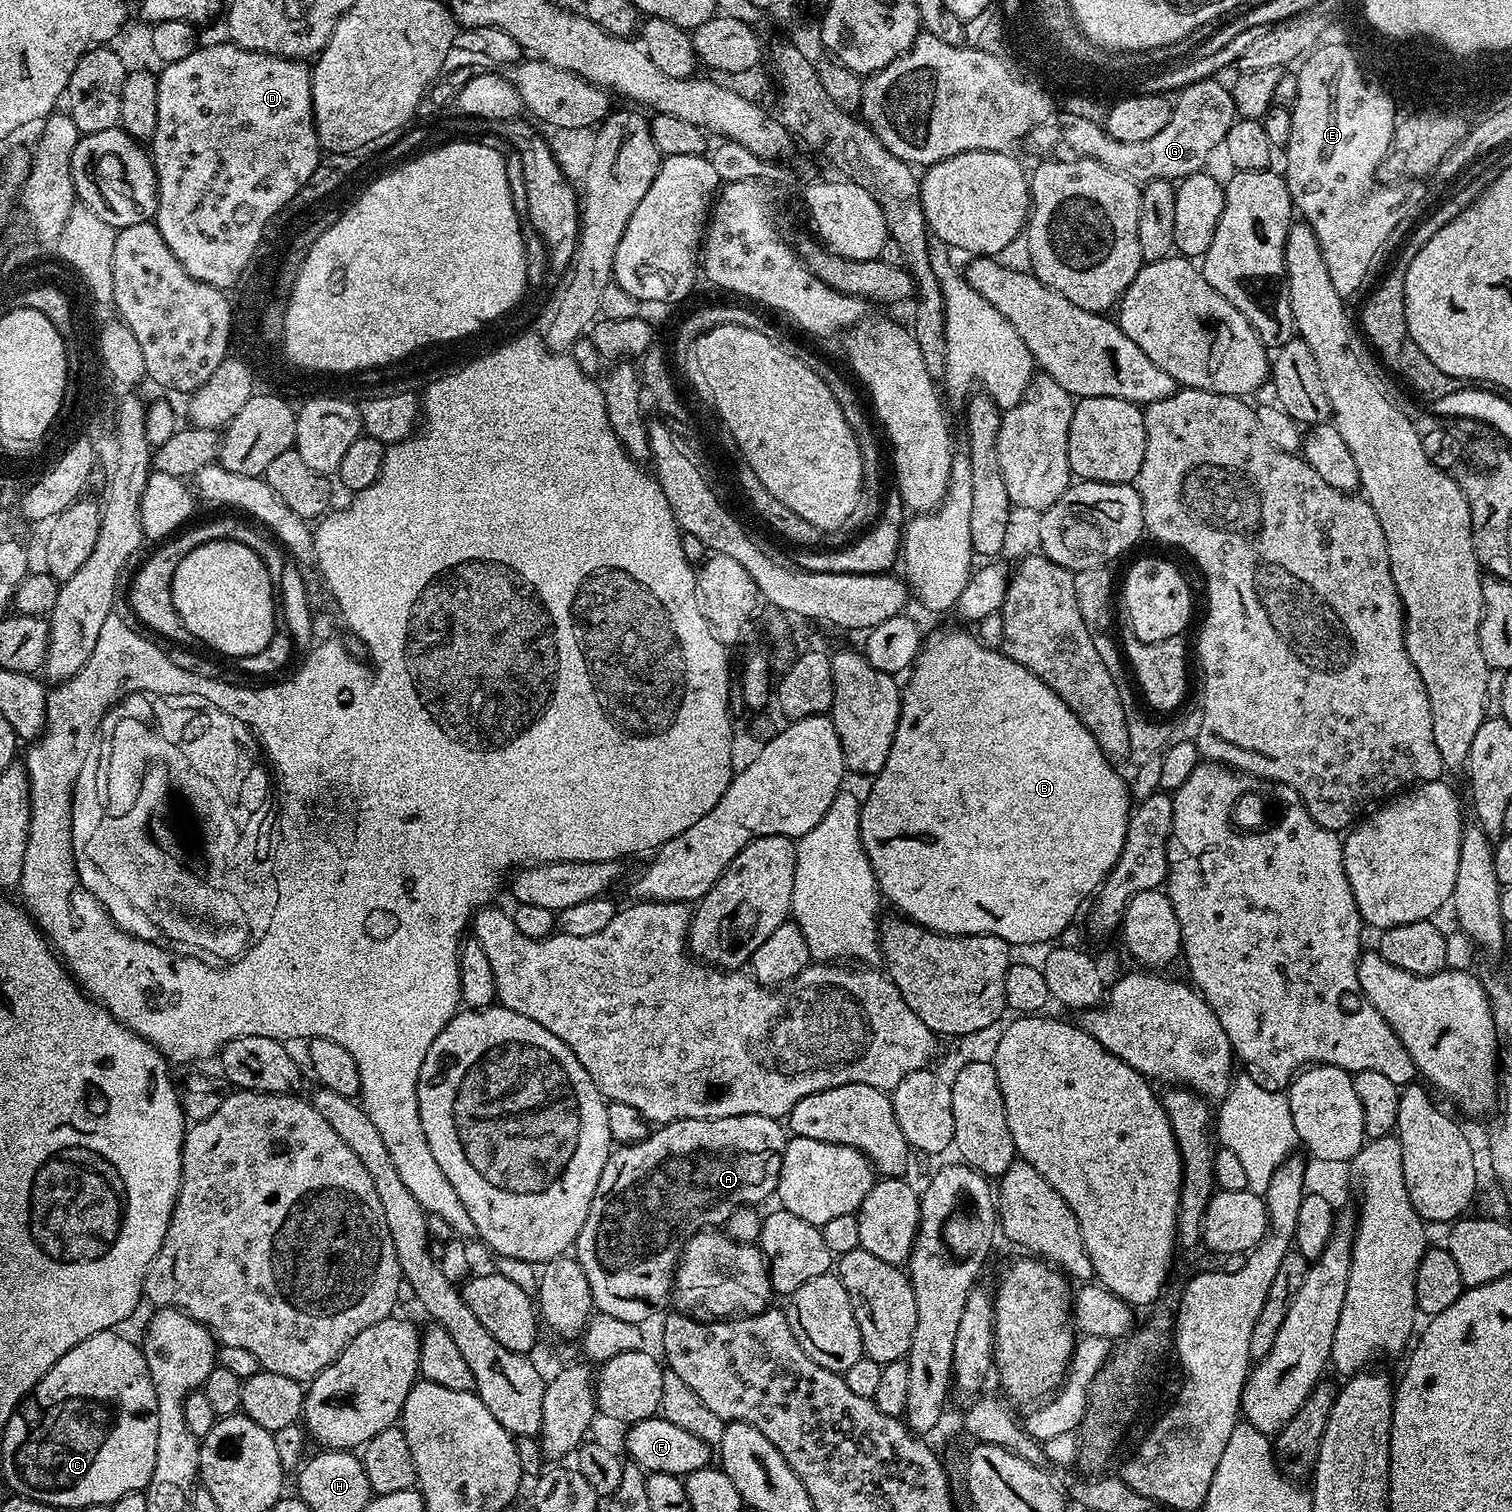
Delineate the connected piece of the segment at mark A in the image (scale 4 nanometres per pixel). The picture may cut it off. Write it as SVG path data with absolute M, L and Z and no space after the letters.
M742 1114L730 1118L714 1118L713 1120L675 1120L669 1124L661 1124L648 1137L640 1138L633 1144L621 1143L610 1153L606 1166L602 1166L602 1178L598 1178L598 1190L594 1190L594 1198L590 1202L590 1210L586 1214L586 1222L578 1234L574 1245L574 1258L582 1266L582 1274L586 1274L586 1282L590 1282L590 1294L595 1311L602 1316L622 1318L622 1322L643 1325L644 1320L651 1318L655 1312L663 1313L672 1300L674 1273L678 1259L677 1249L668 1248L672 1239L679 1232L691 1234L709 1226L720 1226L731 1216L731 1212L740 1205L760 1206L767 1196L771 1197L776 1190L780 1177L780 1167L784 1157L784 1148L790 1139L785 1125L779 1119L758 1114Z

